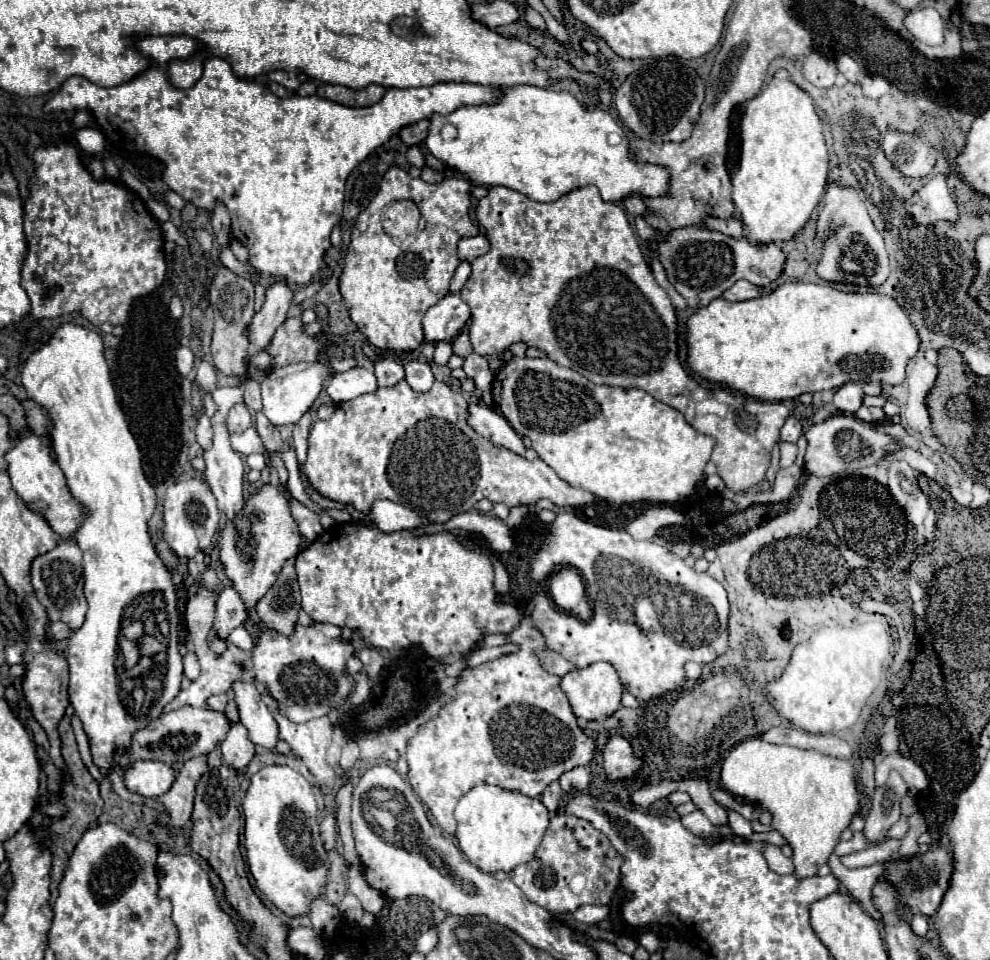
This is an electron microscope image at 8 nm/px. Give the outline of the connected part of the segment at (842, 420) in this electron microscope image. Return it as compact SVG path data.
M836 415L824 423L808 427L804 435L808 439L808 449L804 455L806 469L816 477L828 477L846 469L876 465L882 455L886 455L894 445L892 437L878 433L870 423L864 423L854 415Z

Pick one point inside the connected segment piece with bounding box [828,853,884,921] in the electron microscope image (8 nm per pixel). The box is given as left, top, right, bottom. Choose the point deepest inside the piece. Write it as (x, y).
(858, 882)

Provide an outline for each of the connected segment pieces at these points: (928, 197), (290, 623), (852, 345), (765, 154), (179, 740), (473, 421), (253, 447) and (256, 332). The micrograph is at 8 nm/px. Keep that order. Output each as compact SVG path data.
M944 175L934 177L926 183L908 203L906 213L916 219L916 223L932 225L938 219L954 221L956 219L956 203L952 201L950 187Z
M296 557L284 563L284 569L280 571L280 577L272 589L268 589L268 593L256 603L256 613L260 615L262 623L284 635L294 631L294 623L300 611L300 587L296 585L294 559Z
M796 281L796 283L784 283L780 285L776 291L772 291L770 295L762 295L758 299L750 299L750 301L740 301L740 303L732 303L732 301L726 301L724 297L718 297L718 299L712 299L706 307L698 309L696 313L692 313L686 321L686 327L684 327L684 335L686 335L686 345L688 345L688 351L686 351L686 363L688 367L700 375L702 379L708 379L710 383L716 383L716 385L722 385L722 387L728 387L732 391L738 391L738 393L744 393L748 397L754 397L754 399L760 399L760 401L784 401L784 399L794 399L802 393L816 393L816 391L826 391L826 389L836 389L848 381L856 381L856 383L870 383L870 381L876 381L876 383L882 383L882 385L898 385L902 383L904 379L904 369L906 369L906 363L908 359L912 359L918 351L918 345L920 345L920 339L916 335L916 329L912 327L912 323L908 321L906 313L898 307L898 303L890 297L884 297L884 295L878 295L874 291L870 293L842 293L830 285L814 285L814 283L802 283L802 281Z
M780 69L772 81L752 101L748 101L740 123L740 137L742 159L738 173L732 177L732 201L746 227L746 239L752 245L768 245L778 239L788 241L806 225L828 185L828 149L812 97L792 83L788 73Z
M184 705L184 709L174 709L170 713L162 713L160 717L152 719L144 729L136 731L132 735L132 743L130 747L120 747L116 749L114 753L114 767L112 771L108 773L108 781L112 783L114 791L130 801L130 803L148 803L150 807L156 807L156 811L160 813L166 813L166 809L162 807L162 803L154 801L154 799L144 799L140 795L132 795L124 789L124 783L122 783L122 777L120 777L120 767L126 765L126 763L132 763L132 761L162 761L166 765L174 765L174 763L184 763L192 757L200 757L200 755L208 755L220 741L224 741L226 733L230 729L230 721L226 719L224 713L218 713L218 711L212 711L212 709L192 709L190 705Z
M468 403L468 425L472 425L472 429L480 433L480 437L524 457L526 447L522 443L522 437L510 427L504 415L486 407L484 403Z
M250 427L246 431L246 435L230 435L230 443L234 447L234 451L238 451L240 455L248 457L252 453L262 453L262 455L270 455L268 449L264 447L264 441L260 439L260 435L256 433L254 427Z
M274 283L266 291L266 303L252 317L248 335L248 369L254 355L268 349L276 329L284 323L286 313L292 305L292 289L286 283Z

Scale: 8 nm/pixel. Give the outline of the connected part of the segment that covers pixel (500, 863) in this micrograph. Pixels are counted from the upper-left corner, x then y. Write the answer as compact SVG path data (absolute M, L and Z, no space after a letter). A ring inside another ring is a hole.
M478 785L468 791L458 801L454 815L458 821L456 839L462 853L470 863L486 873L508 873L514 867L530 861L550 821L550 813L540 799L530 799L526 795L504 791L494 785Z

